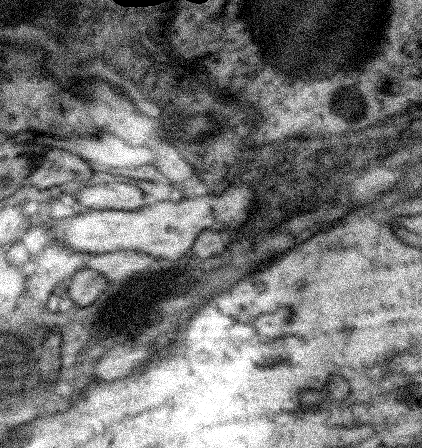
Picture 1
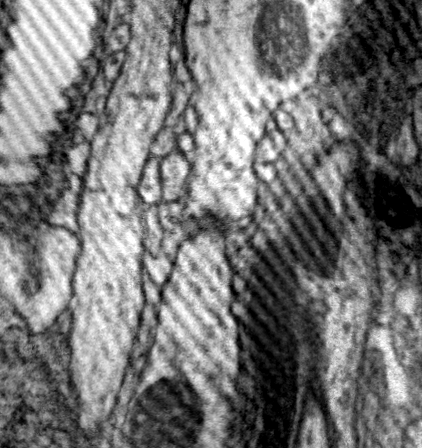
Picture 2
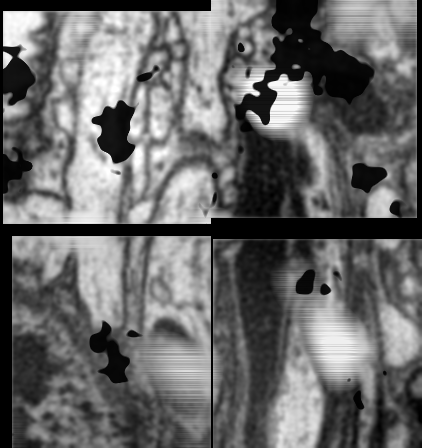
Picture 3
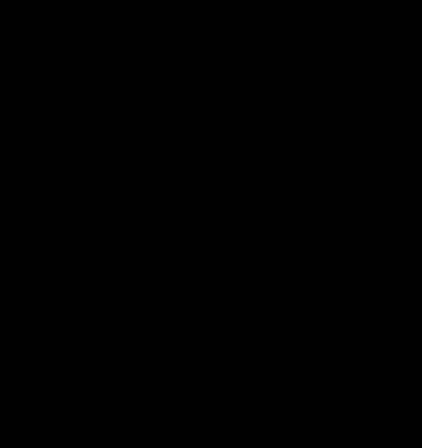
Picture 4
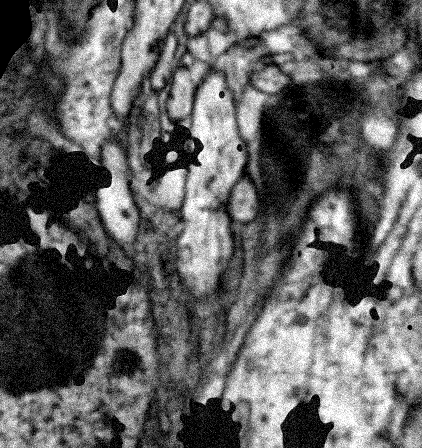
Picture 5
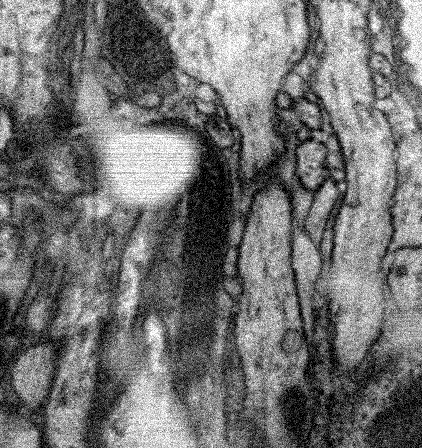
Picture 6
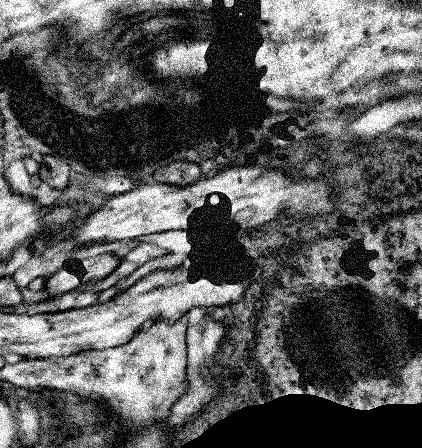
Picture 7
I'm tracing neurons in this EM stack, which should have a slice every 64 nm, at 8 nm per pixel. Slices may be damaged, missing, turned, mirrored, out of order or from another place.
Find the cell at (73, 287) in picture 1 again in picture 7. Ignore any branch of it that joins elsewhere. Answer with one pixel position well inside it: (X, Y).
(58, 173)

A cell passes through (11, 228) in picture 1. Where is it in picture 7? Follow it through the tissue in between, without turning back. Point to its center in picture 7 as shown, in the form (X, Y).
(5, 292)

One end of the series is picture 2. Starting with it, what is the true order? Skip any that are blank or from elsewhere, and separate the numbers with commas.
2, 3, 6, 7, 5, 1

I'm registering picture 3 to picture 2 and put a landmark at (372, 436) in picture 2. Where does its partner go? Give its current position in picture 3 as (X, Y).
(371, 389)

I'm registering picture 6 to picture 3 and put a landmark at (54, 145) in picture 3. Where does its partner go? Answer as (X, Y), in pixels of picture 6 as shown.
(410, 199)

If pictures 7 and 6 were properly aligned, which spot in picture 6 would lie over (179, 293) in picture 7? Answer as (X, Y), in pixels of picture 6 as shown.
(365, 247)

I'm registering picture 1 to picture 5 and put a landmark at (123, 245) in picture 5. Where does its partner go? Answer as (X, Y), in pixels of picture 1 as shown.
(235, 120)

